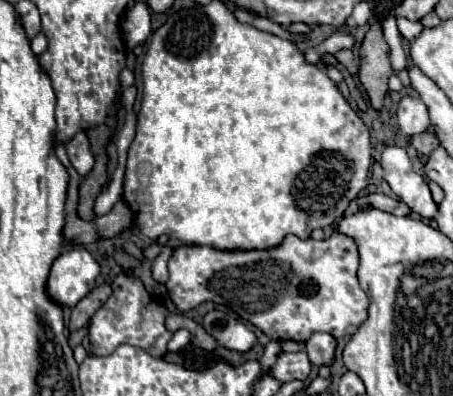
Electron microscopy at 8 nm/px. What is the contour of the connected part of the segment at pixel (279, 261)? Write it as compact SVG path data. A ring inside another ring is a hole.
M333 231L327 239L299 239L297 235L287 235L279 245L271 249L215 249L183 245L177 247L169 259L169 279L165 287L171 299L183 311L197 307L203 301L213 301L227 305L239 313L241 319L259 327L267 337L275 341L307 341L313 333L325 331L335 339L353 335L369 315L369 299L357 279L359 251L353 237Z

